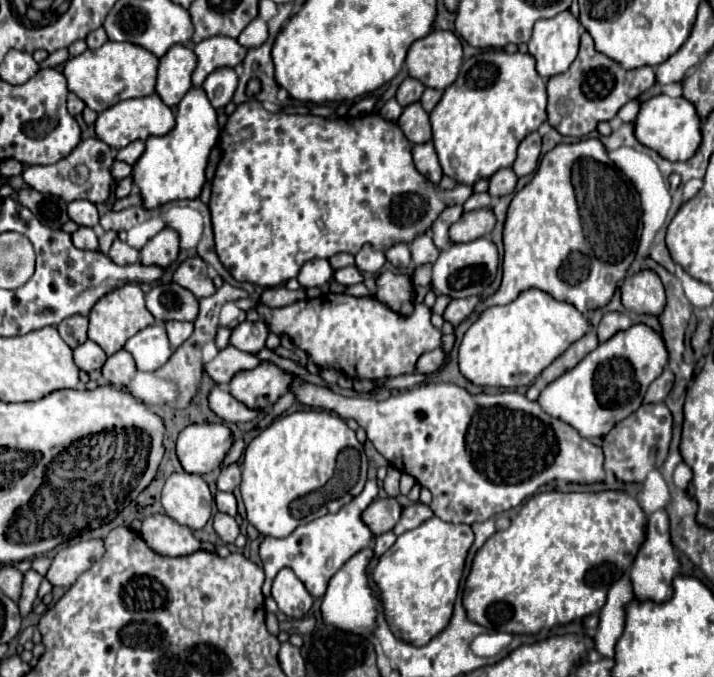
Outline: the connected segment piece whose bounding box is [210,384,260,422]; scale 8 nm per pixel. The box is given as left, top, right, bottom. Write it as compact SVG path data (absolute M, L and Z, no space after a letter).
M218 384L210 392L210 408L226 422L248 422L260 414L260 410L246 408L240 400L234 400L226 384Z

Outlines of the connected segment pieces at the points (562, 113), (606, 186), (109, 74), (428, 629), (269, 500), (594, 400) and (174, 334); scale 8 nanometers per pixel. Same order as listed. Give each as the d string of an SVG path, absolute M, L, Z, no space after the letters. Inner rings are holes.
M588 32L582 34L578 58L564 74L548 78L548 122L564 136L582 138L596 130L598 122L612 120L618 110L632 98L638 98L650 86L654 86L656 76L652 66L642 66L634 70L624 70L616 60L594 48L594 40Z
M598 138L558 144L540 160L534 178L514 194L504 222L504 258L500 288L480 302L478 312L490 306L510 304L520 292L538 288L560 302L574 304L588 314L610 302L618 282L626 276L642 234L642 206L632 182L610 162Z
M106 42L98 50L86 50L80 56L68 58L64 66L64 76L68 80L68 90L84 100L88 108L100 114L120 100L154 94L158 62L160 60L142 46L130 42Z
M432 516L418 528L400 534L394 546L380 556L372 578L396 634L414 644L428 644L446 628L472 544L474 532L468 524L450 524Z
M302 410L276 418L248 444L244 452L240 492L246 504L248 522L264 536L284 538L304 522L328 512L338 512L362 490L364 482L358 482L362 458L364 446L356 440L356 434L346 426L346 422L332 412ZM346 448L352 448L350 454L358 454L358 466L354 468L350 464L346 474L338 476L338 454ZM330 480L338 480L334 488L328 484Z
M634 324L626 330L616 332L610 340L602 342L596 350L592 350L578 366L574 366L572 370L564 372L558 380L548 384L540 392L538 404L550 416L576 428L584 438L604 436L610 432L610 428L614 428L614 424L618 424L620 420L630 416L642 404L642 398L644 398L648 386L662 374L666 364L668 364L668 348L666 348L666 342L662 340L662 336L646 324Z
M166 322L164 328L168 332L168 340L172 348L178 348L184 340L190 338L190 332L194 332L194 326L190 322Z

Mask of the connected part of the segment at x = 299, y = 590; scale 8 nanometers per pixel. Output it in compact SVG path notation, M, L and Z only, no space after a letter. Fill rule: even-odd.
M282 568L274 578L272 598L286 616L296 620L300 620L312 608L314 602L312 594L306 590L306 586L296 578L296 574L290 568Z

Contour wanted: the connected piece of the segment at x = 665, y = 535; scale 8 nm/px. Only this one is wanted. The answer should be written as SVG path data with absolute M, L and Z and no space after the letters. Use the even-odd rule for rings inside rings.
M658 510L648 518L648 536L642 544L632 570L630 570L630 582L634 588L634 598L638 602L652 600L652 602L666 602L672 596L672 580L680 574L680 560L676 556L674 546L670 544L670 526L668 526L668 514L666 510Z

